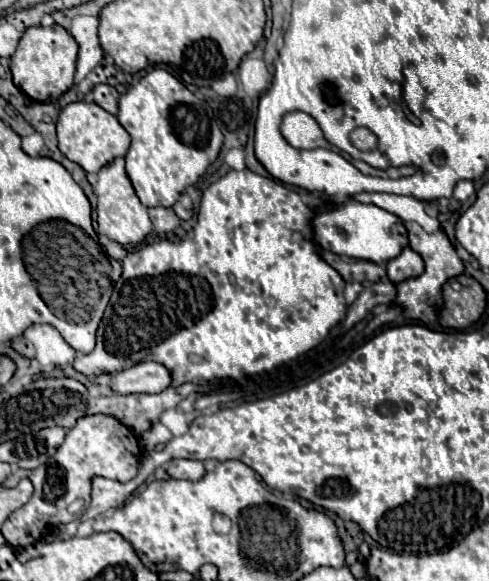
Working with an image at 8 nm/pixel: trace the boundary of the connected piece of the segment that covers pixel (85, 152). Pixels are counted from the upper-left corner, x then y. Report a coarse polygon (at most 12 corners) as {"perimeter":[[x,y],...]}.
{"perimeter":[[94,102],[57,118],[60,152],[86,172],[130,148],[130,134]]}

